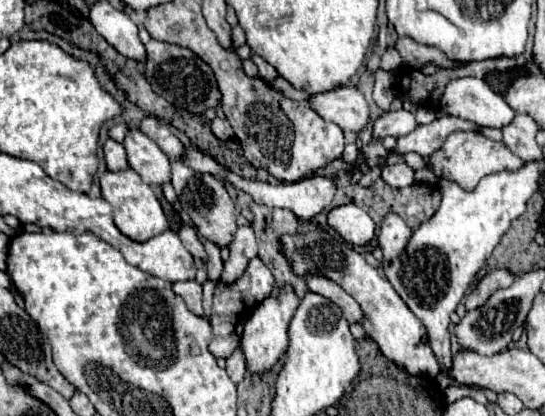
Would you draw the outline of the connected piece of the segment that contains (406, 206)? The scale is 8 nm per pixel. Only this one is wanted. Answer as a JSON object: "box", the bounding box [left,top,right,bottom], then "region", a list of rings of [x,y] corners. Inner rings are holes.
{"box":[310,159,440,229],"region":[[[336,159],[336,161],[328,167],[328,170],[318,170],[316,173],[310,175],[310,177],[334,177],[333,175],[340,173],[340,175],[338,175],[338,191],[336,191],[334,203],[332,203],[330,207],[326,207],[320,215],[316,215],[316,217],[312,219],[312,221],[318,223],[322,229],[326,227],[326,215],[328,215],[328,211],[334,209],[334,207],[346,205],[346,203],[350,203],[350,201],[356,203],[356,205],[360,205],[360,207],[376,221],[376,225],[382,221],[384,215],[388,215],[388,213],[398,213],[398,215],[406,221],[406,225],[408,225],[410,229],[416,229],[420,223],[424,223],[426,219],[430,219],[430,215],[432,215],[432,213],[438,209],[438,205],[440,205],[440,191],[438,191],[438,187],[428,187],[428,185],[410,185],[410,187],[406,187],[406,189],[392,189],[392,187],[388,187],[382,179],[378,179],[376,183],[372,183],[372,195],[368,195],[366,189],[360,187],[358,183],[350,187],[350,175],[352,175],[350,169],[352,169],[352,165],[346,165],[342,159]],[[330,171],[332,171],[332,175]],[[414,191],[416,191],[416,193],[414,193]]]}

